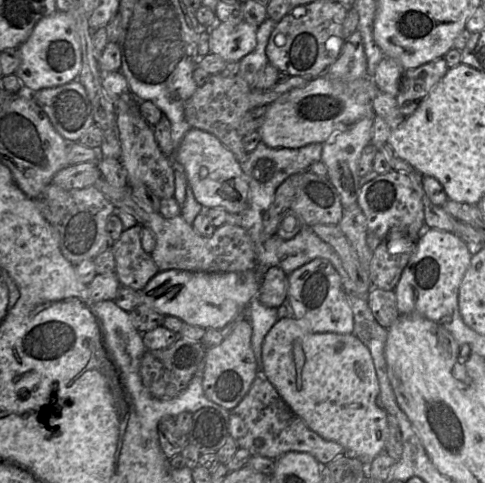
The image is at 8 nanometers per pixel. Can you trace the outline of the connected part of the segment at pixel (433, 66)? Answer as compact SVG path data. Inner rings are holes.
M443 57L405 71L396 96L400 112L405 117L412 115L448 70Z

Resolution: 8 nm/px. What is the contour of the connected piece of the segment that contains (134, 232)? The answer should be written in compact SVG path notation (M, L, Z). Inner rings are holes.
M137 223L131 228L124 229L118 240L110 245L115 258L115 274L121 285L141 291L159 269L151 255L144 251L141 245L142 225Z

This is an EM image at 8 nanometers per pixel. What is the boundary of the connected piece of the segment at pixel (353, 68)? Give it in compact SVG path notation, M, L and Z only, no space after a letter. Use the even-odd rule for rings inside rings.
M358 30L344 40L337 60L324 72L331 80L354 81L367 77L367 60Z

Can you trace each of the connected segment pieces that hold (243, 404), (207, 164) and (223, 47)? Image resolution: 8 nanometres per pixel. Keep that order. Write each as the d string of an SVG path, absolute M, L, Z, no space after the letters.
M261 369L245 397L230 411L228 433L239 448L246 449L253 456L276 460L287 452L304 452L312 455L320 464L327 464L338 456L345 455L345 449L334 441L328 441L308 428L278 394Z
M191 128L186 132L180 144L173 151L173 159L178 162L185 173L195 199L205 208L222 208L228 213L241 213L249 206L249 186L240 163L234 154L228 150L213 134Z
M245 20L237 24L217 22L209 31L210 53L219 55L226 62L239 62L255 49L257 45L257 30L257 27L247 23Z

